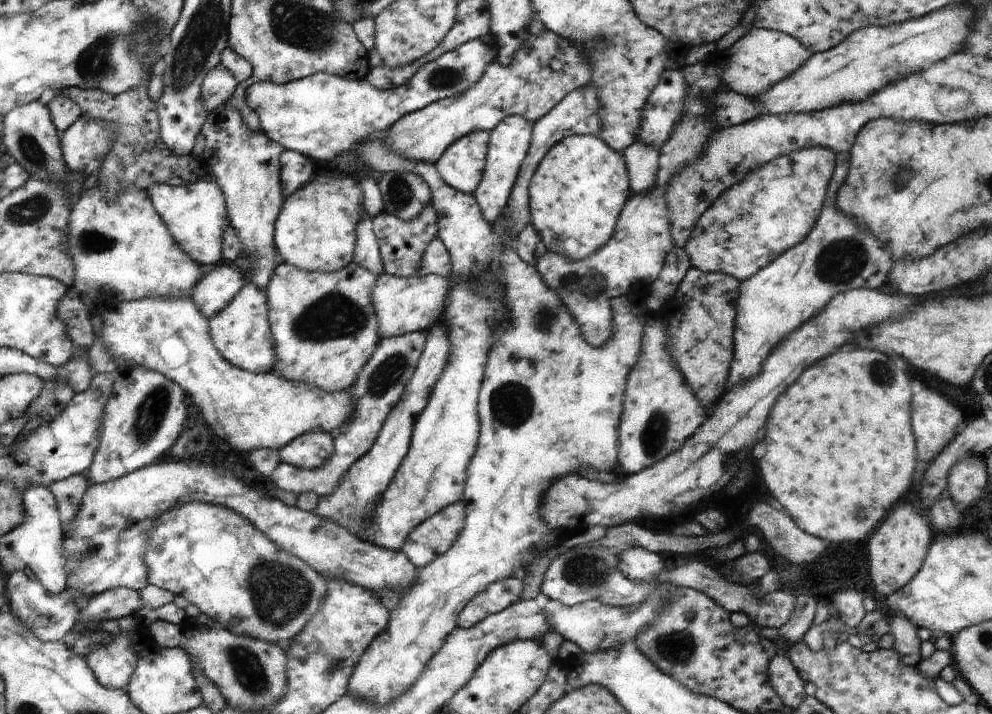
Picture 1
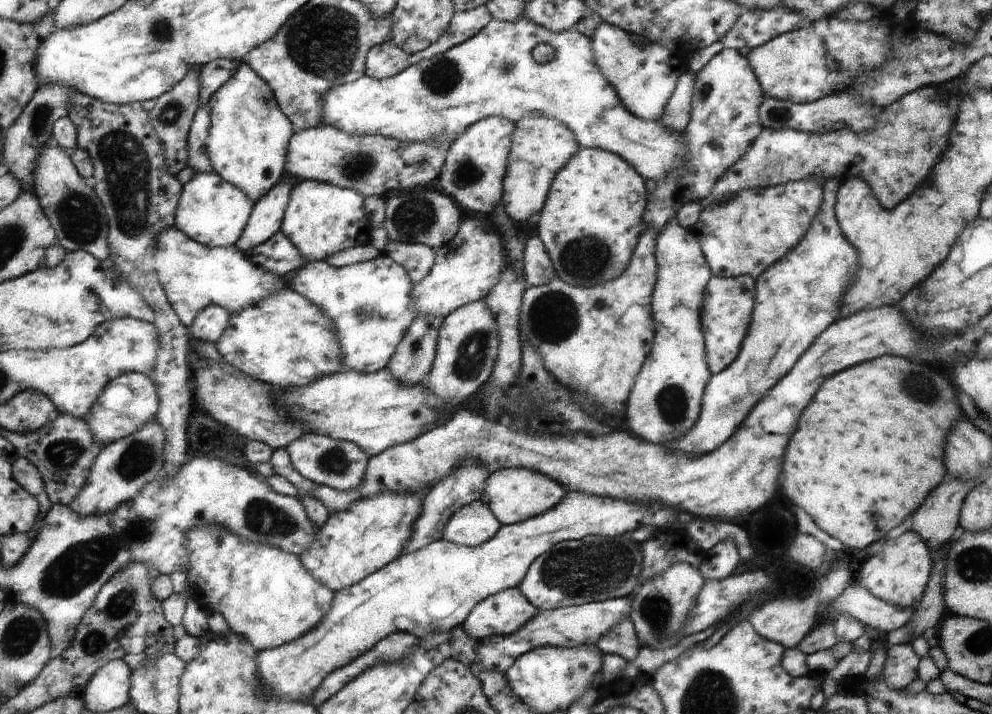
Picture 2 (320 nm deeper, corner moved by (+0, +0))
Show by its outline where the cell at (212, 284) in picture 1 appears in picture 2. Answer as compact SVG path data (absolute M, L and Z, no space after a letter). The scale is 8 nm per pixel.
M220 305L203 308L189 327L195 342L218 344L224 331L230 326L231 314Z

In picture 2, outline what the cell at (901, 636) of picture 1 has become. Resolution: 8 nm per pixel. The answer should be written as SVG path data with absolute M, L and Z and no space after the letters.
M911 643L892 645L883 664L883 681L894 690L905 689L919 677L919 662Z

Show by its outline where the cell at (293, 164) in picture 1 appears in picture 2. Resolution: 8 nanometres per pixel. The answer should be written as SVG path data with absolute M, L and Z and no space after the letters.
M282 178L262 199L255 202L254 214L242 238L235 244L241 251L266 242L282 230L283 216L290 202L291 190L290 180Z

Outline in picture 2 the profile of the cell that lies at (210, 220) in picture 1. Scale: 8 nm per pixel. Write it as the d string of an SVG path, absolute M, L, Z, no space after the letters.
M196 173L183 185L174 227L209 247L229 247L242 238L242 230L246 230L250 222L250 212L254 212L255 202L236 185L225 181L219 173Z

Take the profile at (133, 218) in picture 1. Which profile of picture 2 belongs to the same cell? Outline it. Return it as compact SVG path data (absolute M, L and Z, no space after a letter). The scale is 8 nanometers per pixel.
M175 227L167 228L159 236L155 269L172 308L188 326L195 322L203 308L220 305L231 315L238 314L290 286L289 278L273 275L256 265L236 245L209 247L192 240L187 233Z

